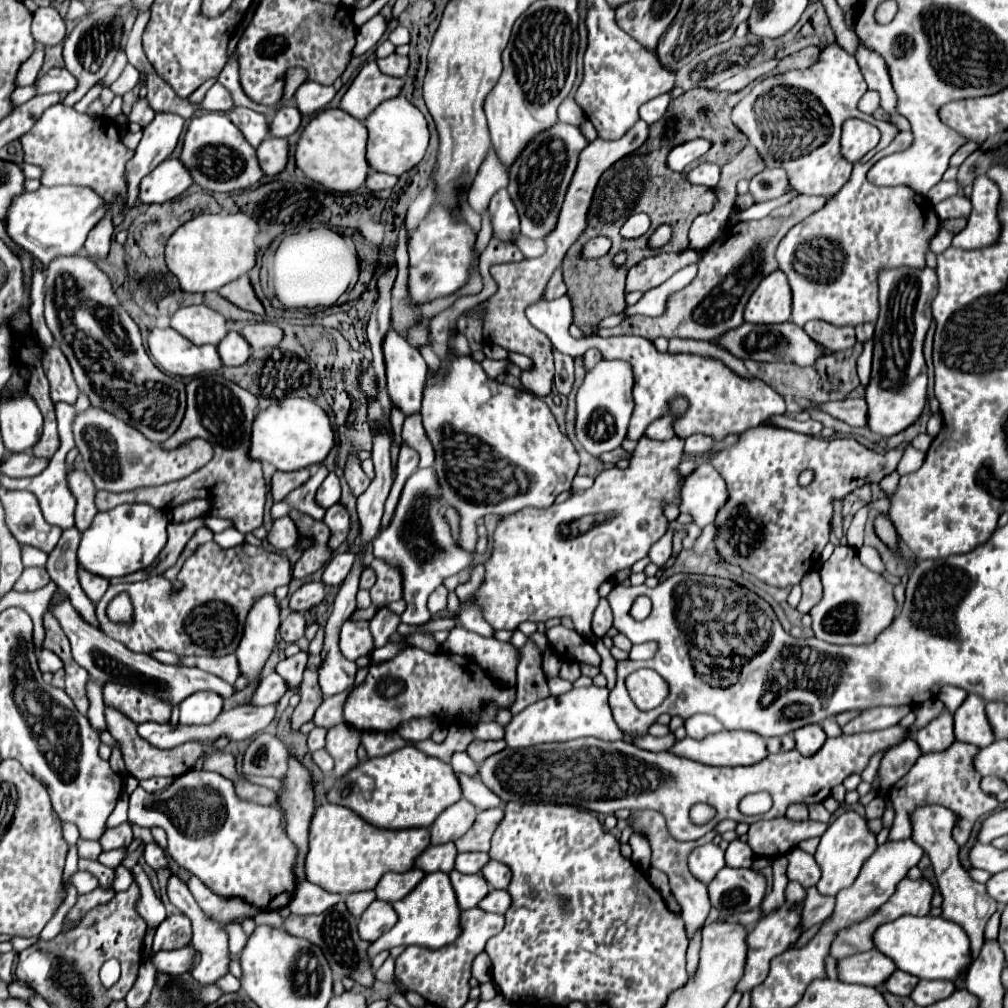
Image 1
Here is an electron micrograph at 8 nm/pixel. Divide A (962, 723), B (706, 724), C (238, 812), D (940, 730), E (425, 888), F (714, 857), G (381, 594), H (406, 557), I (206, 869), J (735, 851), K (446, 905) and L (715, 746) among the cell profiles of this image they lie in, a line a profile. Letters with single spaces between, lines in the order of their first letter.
A
B
C I
D
E K
F
G
H
J
L

